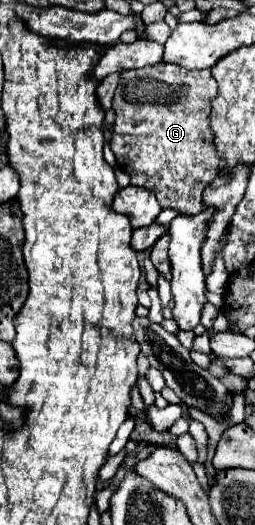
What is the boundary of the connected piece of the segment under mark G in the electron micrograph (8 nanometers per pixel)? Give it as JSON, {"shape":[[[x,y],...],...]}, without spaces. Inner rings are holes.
{"shape":[[[161,61],[161,63],[151,65],[151,67],[141,67],[141,69],[133,69],[133,71],[123,71],[123,79],[121,79],[119,87],[117,87],[117,97],[113,99],[113,109],[115,109],[117,117],[115,117],[115,129],[113,129],[111,149],[113,149],[115,157],[117,157],[119,167],[131,177],[131,185],[139,185],[139,187],[145,187],[145,189],[153,191],[155,197],[157,197],[157,201],[161,203],[161,209],[175,209],[179,215],[197,215],[199,211],[205,209],[203,191],[205,191],[207,185],[225,169],[225,159],[219,157],[217,147],[215,147],[215,143],[213,143],[215,135],[213,135],[213,131],[211,131],[211,101],[215,99],[215,95],[217,95],[217,83],[215,83],[215,79],[213,79],[213,75],[211,75],[211,69],[189,71],[189,69],[181,67],[181,65],[171,65],[171,63],[163,63],[163,61]],[[189,89],[193,91],[195,97],[199,97],[201,105],[195,105],[195,107],[191,107],[191,105],[185,107],[185,105],[183,105],[185,97],[183,97],[181,93],[187,93]]]}

